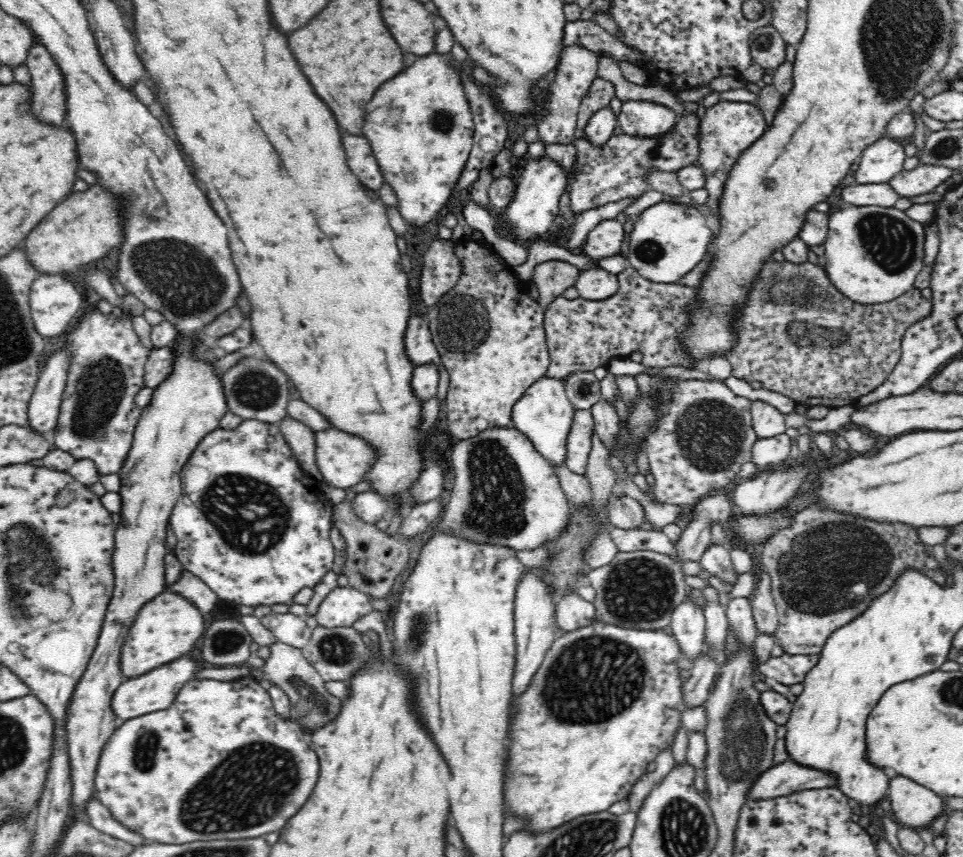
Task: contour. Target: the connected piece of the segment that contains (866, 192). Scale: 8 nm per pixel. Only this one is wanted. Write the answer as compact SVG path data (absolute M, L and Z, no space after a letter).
M888 183L857 184L843 186L841 197L843 202L851 206L879 206L894 208L901 196Z

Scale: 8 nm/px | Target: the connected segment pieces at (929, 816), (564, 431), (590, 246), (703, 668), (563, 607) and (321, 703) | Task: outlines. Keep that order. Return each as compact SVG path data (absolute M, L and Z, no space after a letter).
M890 774L888 797L890 820L897 828L918 830L932 824L945 812L945 802L932 790L909 778Z
M546 374L542 375L540 379L536 379L525 390L525 394L515 402L511 420L514 421L515 428L526 435L526 438L534 443L534 448L550 461L551 466L554 466L564 463L566 439L575 411L574 405L569 401L565 391L565 379Z
M616 220L602 221L584 240L583 252L595 263L620 253L624 227Z
M708 647L694 659L691 677L684 680L684 699L688 708L704 705L708 700L716 673L721 664L709 654Z
M576 592L559 598L556 605L556 623L564 632L586 628L597 621L594 604L586 602Z
M278 640L269 648L270 656L264 661L264 665L261 668L250 669L248 674L256 681L268 680L286 694L292 705L290 716L292 721L299 723L307 731L312 731L315 727L333 719L341 711L341 699L332 696L325 689L325 680L318 674L313 664L304 657L300 649Z

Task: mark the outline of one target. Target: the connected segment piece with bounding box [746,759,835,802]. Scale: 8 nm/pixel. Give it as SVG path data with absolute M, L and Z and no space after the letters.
M791 759L765 770L750 785L747 800L770 800L770 798L791 796L806 790L835 786L835 778L827 772L812 770L796 764Z

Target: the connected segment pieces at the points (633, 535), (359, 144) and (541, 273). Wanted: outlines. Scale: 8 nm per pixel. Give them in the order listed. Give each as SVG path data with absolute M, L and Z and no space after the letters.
M614 527L610 530L610 535L612 536L612 541L616 543L618 551L622 553L653 551L676 558L676 551L672 547L670 538L659 530L649 528L643 530L621 530Z
M342 134L342 144L346 152L346 160L354 176L362 180L372 190L380 190L384 186L384 176L382 170L374 158L374 152L370 148L370 142L364 136L352 136L352 134Z
M550 260L534 268L532 281L538 288L538 301L545 310L567 288L575 286L582 271L569 262Z

